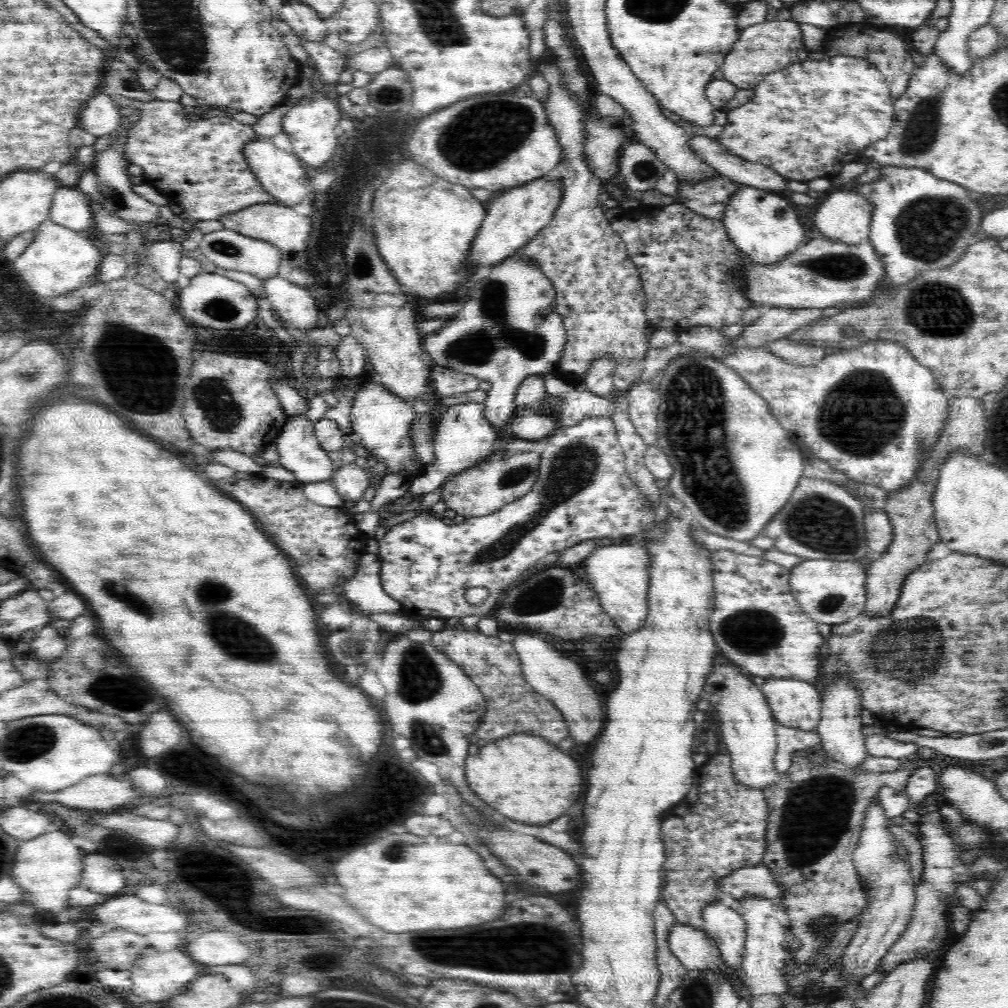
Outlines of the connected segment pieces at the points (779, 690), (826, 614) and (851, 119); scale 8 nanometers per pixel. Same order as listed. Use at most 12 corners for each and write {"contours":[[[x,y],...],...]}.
{"contours":[[[772,677],[760,689],[778,724],[814,731],[818,683]],[[803,560],[789,585],[802,612],[838,625],[864,613],[858,561]],[[858,56],[772,72],[727,112],[724,151],[831,178],[888,136],[894,98]]]}

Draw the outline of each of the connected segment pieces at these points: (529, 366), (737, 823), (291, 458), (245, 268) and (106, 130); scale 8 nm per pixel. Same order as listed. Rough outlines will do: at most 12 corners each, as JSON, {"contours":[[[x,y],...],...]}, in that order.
{"contours":[[[517,253],[424,335],[434,365],[492,387],[506,433],[520,384],[567,344],[556,289]],[[710,756],[670,810],[661,898],[702,929],[719,881],[762,863],[768,805]],[[306,413],[275,438],[278,464],[301,484],[331,480],[337,465]],[[224,228],[199,248],[216,267],[264,280],[278,276],[280,249]],[[98,92],[78,126],[96,137],[122,122],[120,99]]]}

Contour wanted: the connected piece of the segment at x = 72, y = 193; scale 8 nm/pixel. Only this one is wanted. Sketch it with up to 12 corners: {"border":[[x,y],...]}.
{"border":[[60,187],[48,220],[76,232],[94,224],[90,197]]}

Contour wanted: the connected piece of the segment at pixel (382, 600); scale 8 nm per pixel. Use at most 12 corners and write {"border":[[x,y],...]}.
{"border":[[360,557],[342,584],[359,616],[394,614],[401,604],[384,592],[380,557]]}

